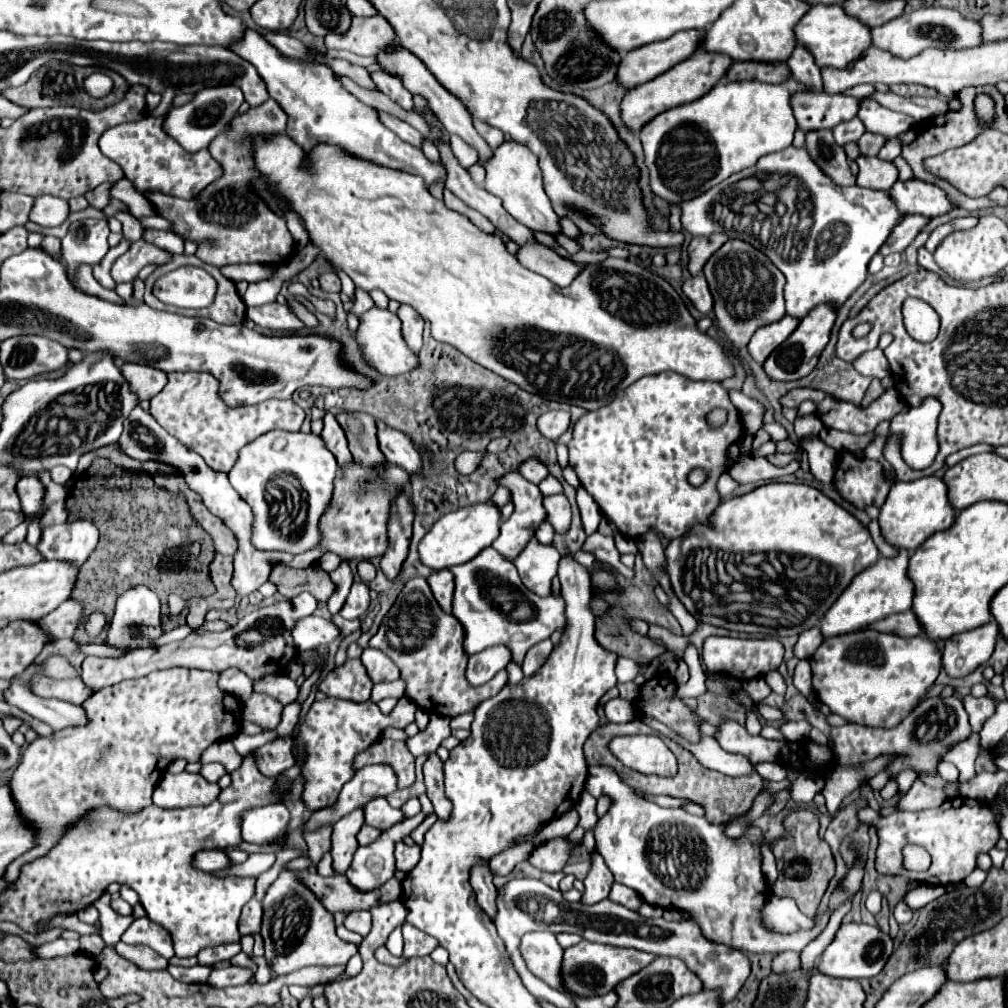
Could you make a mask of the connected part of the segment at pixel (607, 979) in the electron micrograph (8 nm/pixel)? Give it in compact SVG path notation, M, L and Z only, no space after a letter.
M581 941L579 945L573 945L565 949L563 953L563 963L561 963L561 981L565 991L577 997L597 997L605 995L615 989L615 985L631 975L635 975L639 969L649 965L655 955L643 953L639 949L625 949L625 947L613 947L613 945L603 945L603 943L591 943L591 941Z

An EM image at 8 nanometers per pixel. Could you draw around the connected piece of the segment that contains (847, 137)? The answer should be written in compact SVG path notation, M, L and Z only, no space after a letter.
M855 117L855 119L851 119L851 121L845 121L845 123L839 123L837 127L833 127L833 135L835 135L835 141L837 141L839 145L857 141L863 133L865 133L865 125L861 123L859 117Z

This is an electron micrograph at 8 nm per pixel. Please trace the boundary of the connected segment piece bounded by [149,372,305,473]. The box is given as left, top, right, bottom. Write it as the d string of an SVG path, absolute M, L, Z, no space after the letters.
M205 372L169 373L169 383L163 387L161 393L151 397L149 411L163 429L167 429L173 437L177 437L185 447L199 453L211 469L225 471L225 473L235 465L239 451L247 443L251 443L259 435L265 435L267 431L273 431L273 429L299 431L299 427L305 419L305 411L293 399L267 399L267 401L263 401L259 405L251 405L251 407L227 407L223 403L223 399L219 397L219 381L213 375Z

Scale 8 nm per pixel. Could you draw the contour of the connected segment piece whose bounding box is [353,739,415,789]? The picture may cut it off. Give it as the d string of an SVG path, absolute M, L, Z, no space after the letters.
M377 741L371 749L365 749L355 757L353 771L367 765L389 765L397 775L397 789L409 789L415 783L415 757L409 753L405 741Z

